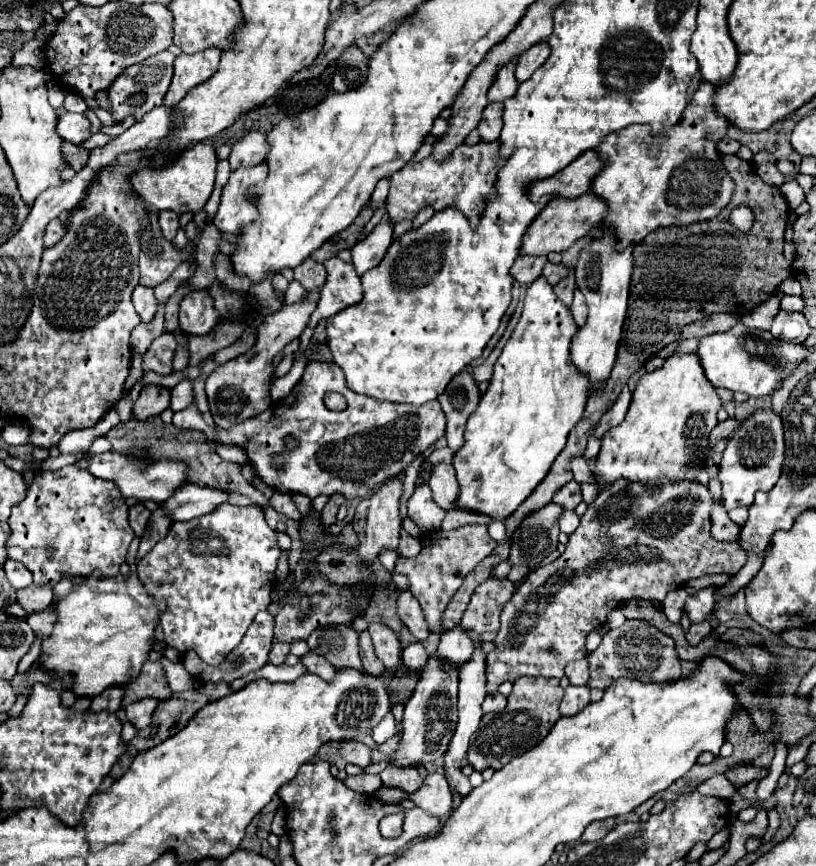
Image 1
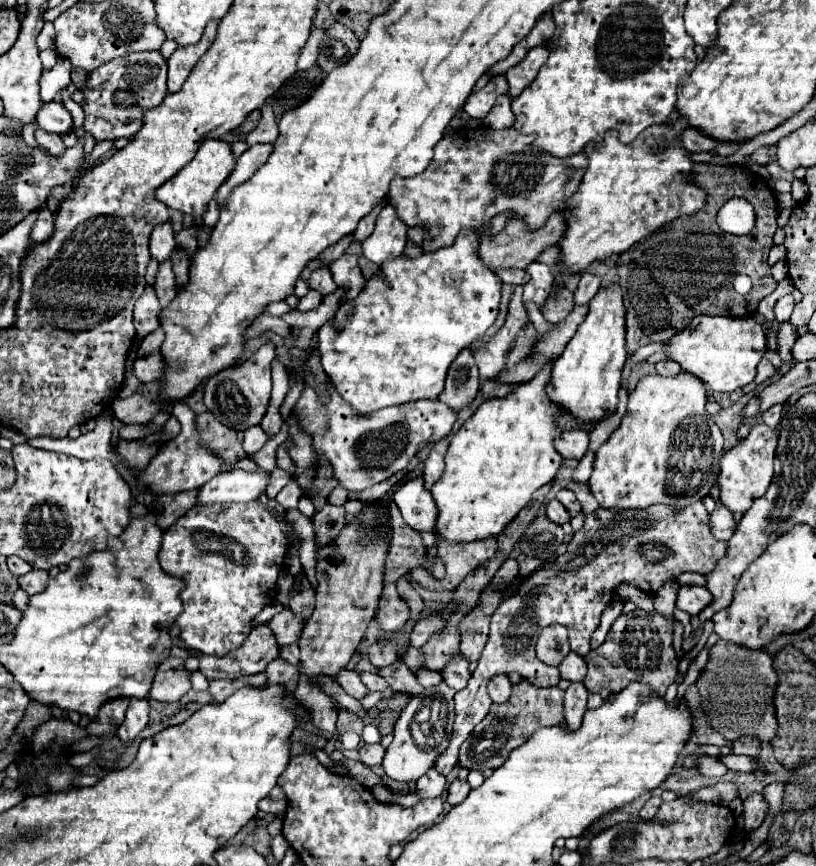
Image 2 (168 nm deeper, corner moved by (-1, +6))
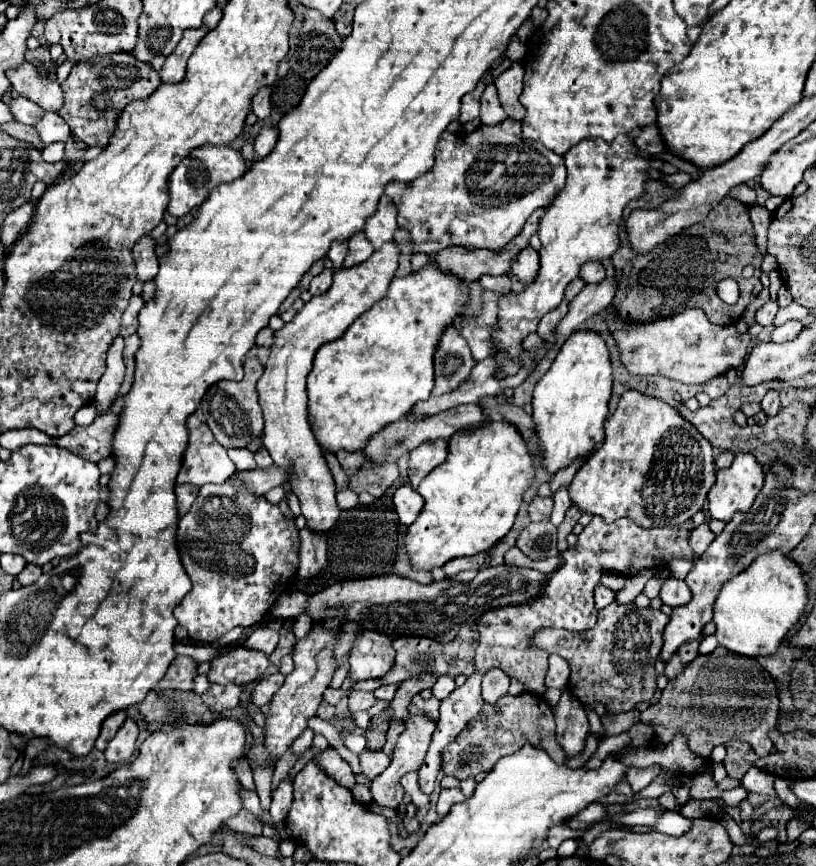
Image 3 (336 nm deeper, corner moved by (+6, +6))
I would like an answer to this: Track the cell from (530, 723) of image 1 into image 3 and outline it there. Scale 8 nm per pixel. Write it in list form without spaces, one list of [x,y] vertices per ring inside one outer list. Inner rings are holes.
[[[505,694],[495,704],[483,704],[483,712],[469,722],[469,726],[455,738],[455,742],[449,744],[449,748],[443,748],[443,772],[447,776],[455,776],[457,780],[487,774],[489,770],[493,770],[499,758],[523,748],[523,744],[527,742],[549,752],[549,756],[557,760],[557,764],[565,762],[565,752],[555,740],[555,720],[547,700],[537,694]]]

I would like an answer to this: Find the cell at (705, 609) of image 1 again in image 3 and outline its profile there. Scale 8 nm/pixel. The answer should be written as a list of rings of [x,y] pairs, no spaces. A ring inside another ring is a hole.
[[[667,578],[661,586],[659,598],[663,600],[663,604],[675,608],[675,606],[683,606],[683,604],[687,604],[687,600],[691,600],[691,590],[687,588],[687,584],[683,580]]]

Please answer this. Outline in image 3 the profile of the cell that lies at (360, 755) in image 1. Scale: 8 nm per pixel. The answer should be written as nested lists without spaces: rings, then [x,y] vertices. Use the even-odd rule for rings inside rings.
[[[365,750],[365,752],[359,754],[359,758],[361,758],[363,776],[367,780],[373,780],[377,774],[381,774],[387,768],[387,764],[391,762],[391,758],[385,752],[369,752],[369,750]]]

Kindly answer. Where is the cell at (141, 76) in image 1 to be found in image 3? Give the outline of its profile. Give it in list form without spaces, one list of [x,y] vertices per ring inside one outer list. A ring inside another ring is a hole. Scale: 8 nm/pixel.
[[[117,52],[111,56],[99,56],[95,62],[79,62],[69,72],[69,78],[61,84],[65,92],[65,104],[61,108],[61,118],[69,124],[71,134],[87,146],[105,148],[123,106],[133,100],[151,96],[161,84],[159,74],[151,64],[135,60],[129,52]]]

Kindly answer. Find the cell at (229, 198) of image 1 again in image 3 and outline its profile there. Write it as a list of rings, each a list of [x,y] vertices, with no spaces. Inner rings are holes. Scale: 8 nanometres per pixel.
[[[263,126],[261,132],[259,132],[257,138],[255,138],[255,152],[257,152],[257,158],[267,156],[267,154],[275,148],[277,138],[279,138],[277,128],[273,128],[273,126]]]

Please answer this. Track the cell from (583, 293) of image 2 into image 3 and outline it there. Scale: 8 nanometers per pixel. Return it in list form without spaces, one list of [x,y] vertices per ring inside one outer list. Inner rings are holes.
[[[587,262],[581,266],[581,274],[579,274],[587,284],[591,282],[601,282],[605,276],[605,268],[601,262]]]

